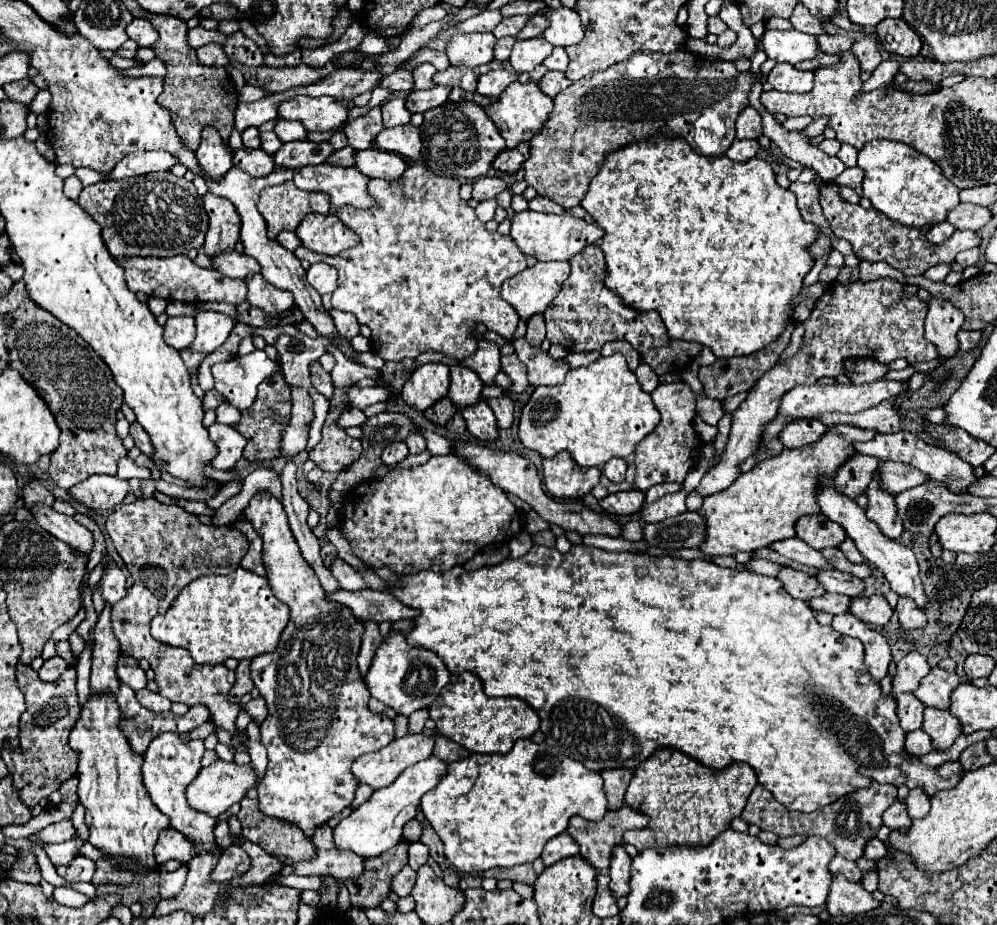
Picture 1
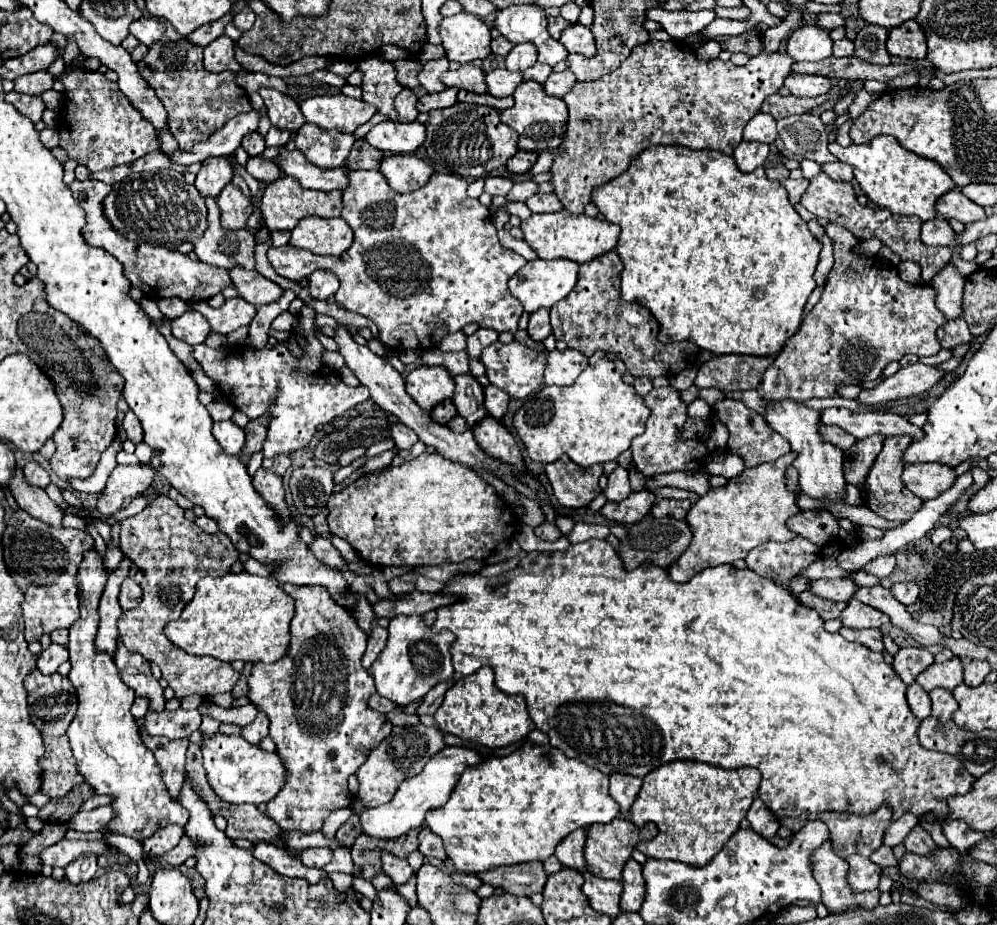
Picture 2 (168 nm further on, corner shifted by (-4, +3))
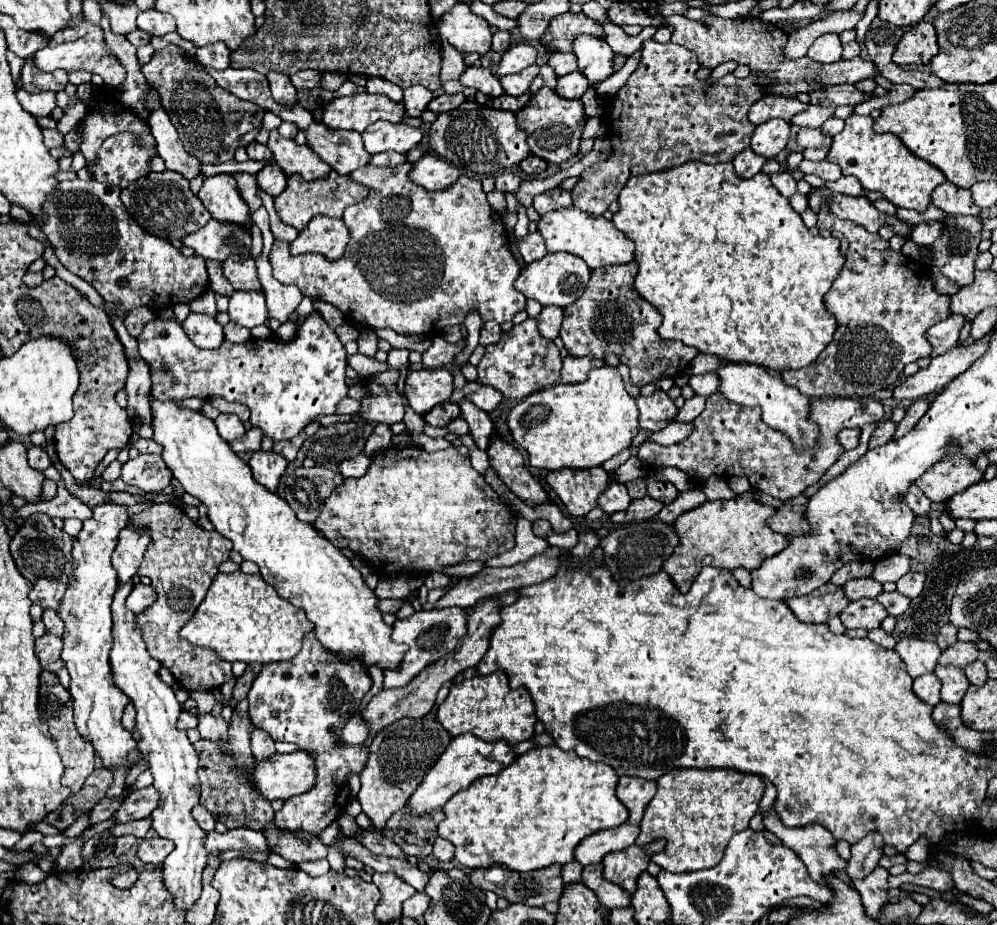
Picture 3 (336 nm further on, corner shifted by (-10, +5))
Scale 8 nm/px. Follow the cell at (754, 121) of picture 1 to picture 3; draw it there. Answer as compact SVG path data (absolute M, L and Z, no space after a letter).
M772 118L756 126L750 148L764 158L774 158L788 144L788 138L790 138L790 124L780 118Z

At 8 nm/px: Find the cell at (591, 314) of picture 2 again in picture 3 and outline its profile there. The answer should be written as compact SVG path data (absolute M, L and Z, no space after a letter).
M634 260L620 266L596 268L590 276L584 294L572 306L564 308L560 336L572 356L604 358L610 352L618 354L620 360L630 368L632 384L644 386L650 382L656 384L666 376L672 378L688 370L698 350L692 350L682 342L660 338L658 334L658 326L662 322L660 312L656 312L634 290L636 272L638 266Z

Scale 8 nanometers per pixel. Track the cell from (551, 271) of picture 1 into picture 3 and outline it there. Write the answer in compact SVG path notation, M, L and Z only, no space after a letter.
M556 252L556 254L546 254L542 260L528 264L522 270L520 278L514 282L514 286L526 298L538 300L542 306L554 304L554 306L566 308L568 304L576 302L580 298L580 294L586 290L588 278L590 278L590 268L586 266L586 262L582 258L572 256L568 252Z

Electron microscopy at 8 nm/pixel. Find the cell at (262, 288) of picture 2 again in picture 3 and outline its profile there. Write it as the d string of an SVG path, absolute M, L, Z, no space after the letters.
M230 256L224 264L224 276L234 286L234 290L262 290L262 284L258 280L256 264L248 256Z

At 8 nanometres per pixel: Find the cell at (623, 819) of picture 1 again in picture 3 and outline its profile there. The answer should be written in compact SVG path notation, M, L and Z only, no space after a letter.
M664 838L654 840L646 846L628 846L628 850L620 850L616 854L606 854L604 856L604 878L610 882L616 882L618 886L622 886L624 890L628 890L630 894L636 890L636 880L640 876L640 872L646 870L650 856L654 852L664 850L666 842Z

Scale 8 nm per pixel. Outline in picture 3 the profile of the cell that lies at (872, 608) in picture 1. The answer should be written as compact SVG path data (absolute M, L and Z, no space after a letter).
M860 598L850 602L842 614L840 620L846 628L864 628L864 630L876 630L880 628L882 620L888 616L884 606L880 606L876 600Z

